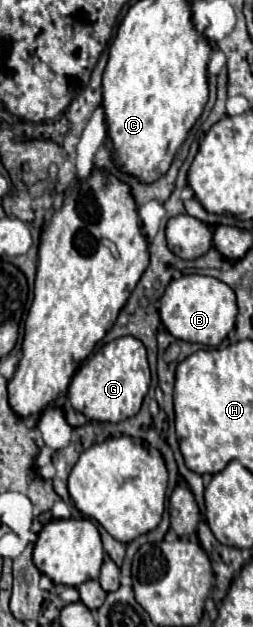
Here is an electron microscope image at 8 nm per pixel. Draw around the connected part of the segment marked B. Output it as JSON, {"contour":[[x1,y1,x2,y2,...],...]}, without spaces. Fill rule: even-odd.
{"contour":[[185,275,181,279,171,281,169,287,165,289,161,297,159,315,163,325,173,337,191,343,203,343,207,347,217,347,235,327,235,317,237,317,235,293,229,285,213,277]]}

